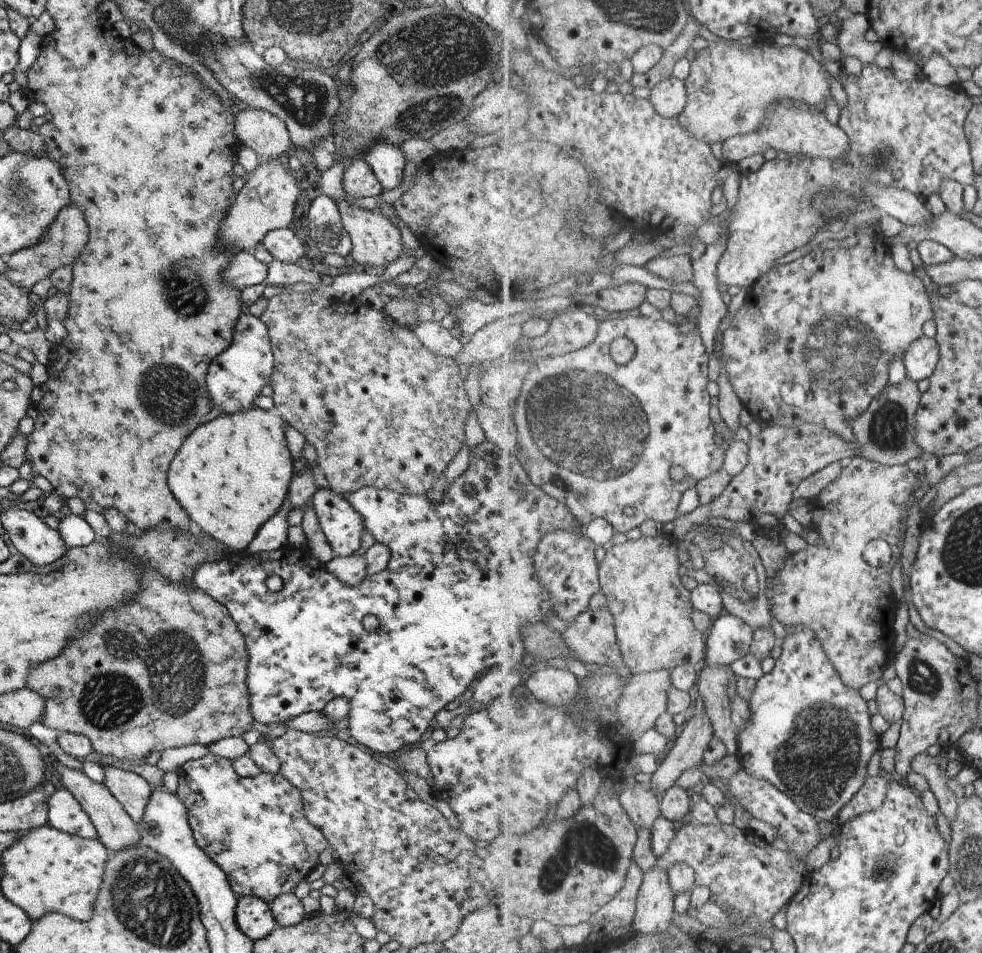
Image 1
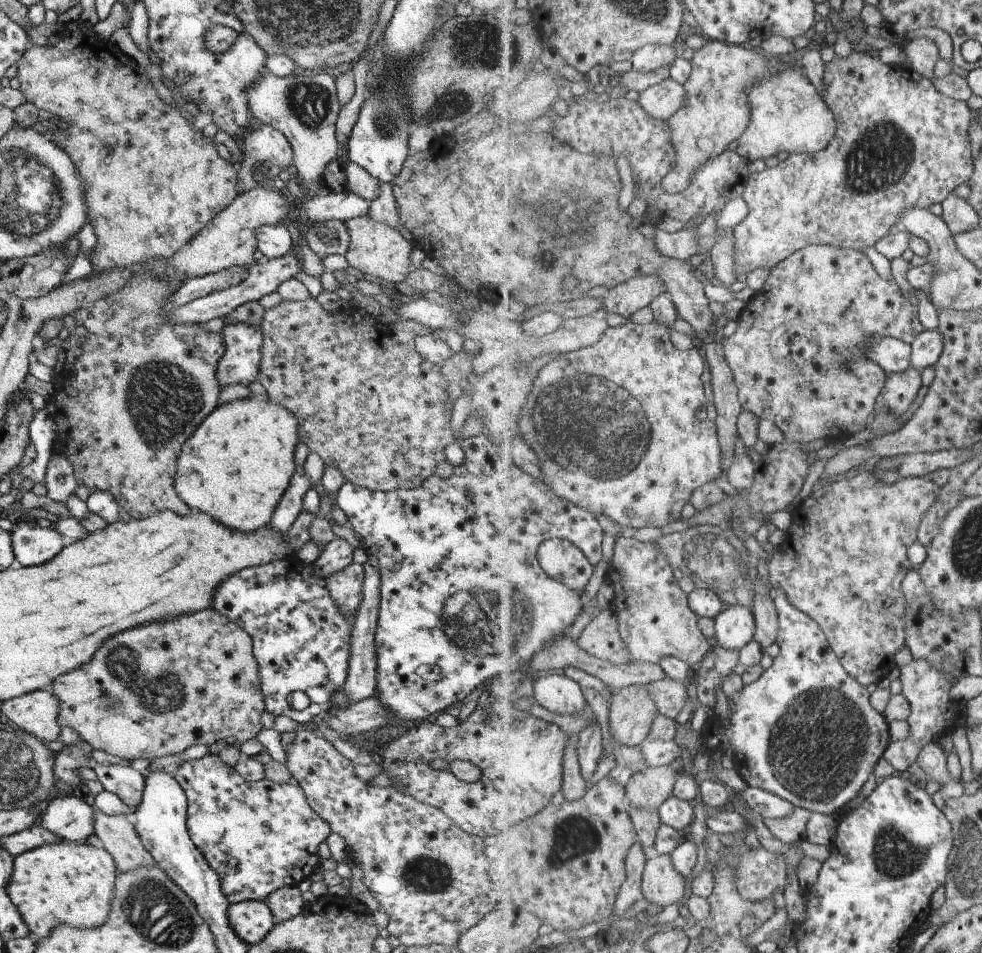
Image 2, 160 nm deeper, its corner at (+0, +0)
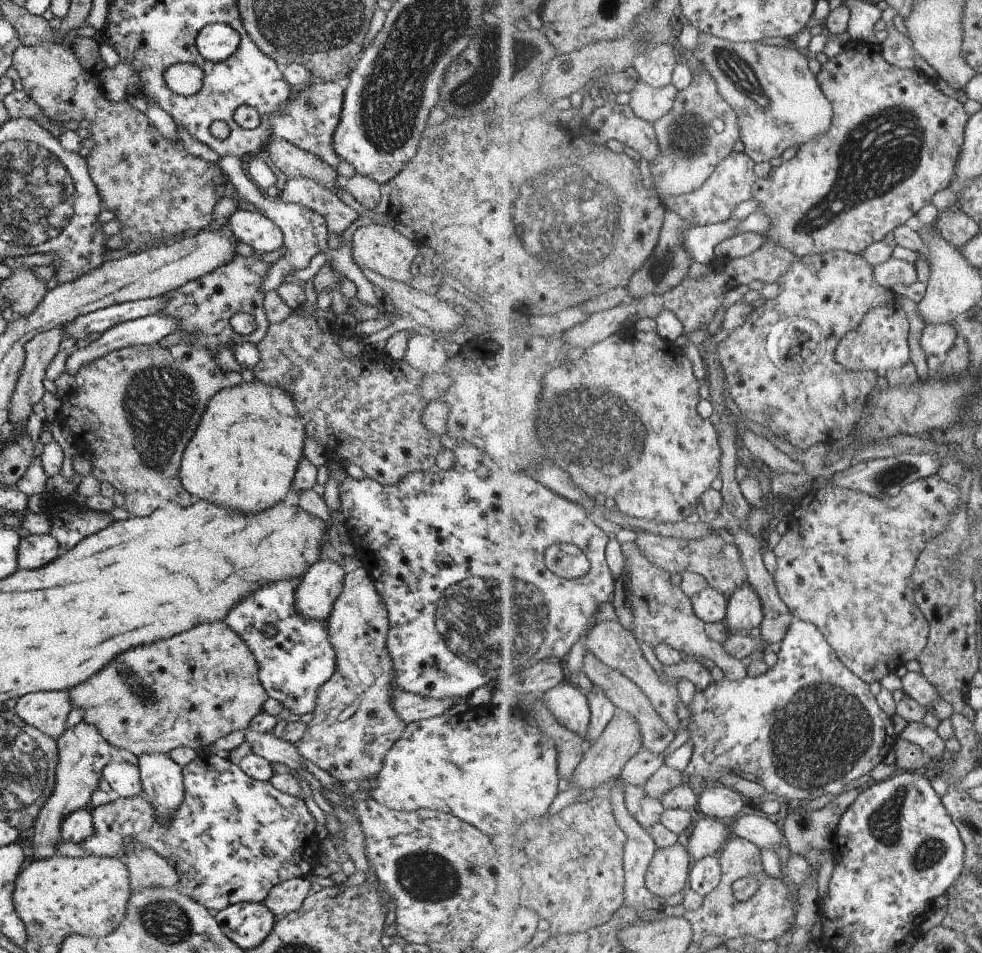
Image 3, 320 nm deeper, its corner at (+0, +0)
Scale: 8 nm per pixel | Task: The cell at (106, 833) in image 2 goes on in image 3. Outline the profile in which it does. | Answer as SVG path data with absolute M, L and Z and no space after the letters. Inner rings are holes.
M130 843L121 862L128 870L128 883L131 893L142 888L176 888L178 874L176 870L155 851Z

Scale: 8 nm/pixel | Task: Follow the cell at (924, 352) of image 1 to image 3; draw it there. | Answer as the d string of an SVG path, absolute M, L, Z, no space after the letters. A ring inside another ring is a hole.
M953 323L926 325L920 344L927 356L933 354L942 359L955 346L957 337L958 330Z

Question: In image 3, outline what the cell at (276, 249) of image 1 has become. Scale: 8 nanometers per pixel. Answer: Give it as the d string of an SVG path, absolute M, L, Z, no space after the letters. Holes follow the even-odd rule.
M237 207L234 212L224 220L228 229L233 233L237 241L251 246L255 253L271 252L279 246L283 245L283 235L281 231L271 222L265 218L259 211L250 212L249 210L242 210Z

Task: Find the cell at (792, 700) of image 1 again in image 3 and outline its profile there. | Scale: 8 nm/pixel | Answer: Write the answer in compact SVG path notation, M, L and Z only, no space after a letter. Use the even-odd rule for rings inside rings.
M794 617L792 620L790 629L786 634L786 637L780 644L780 651L778 652L778 660L776 664L762 675L756 677L745 677L742 681L729 680L723 676L720 681L712 682L707 688L696 689L692 698L692 702L689 705L689 722L687 730L689 732L689 740L691 740L694 753L692 761L688 766L689 776L701 775L705 780L705 783L713 784L717 783L715 779L711 778L711 764L715 762L721 770L725 768L727 772L745 772L745 774L754 774L757 777L758 782L761 783L768 792L772 792L782 801L792 805L795 803L804 804L813 798L819 798L819 796L825 796L825 794L841 794L843 788L849 786L851 782L859 780L861 776L868 776L869 772L881 764L885 760L885 756L889 754L889 750L894 748L894 744L899 736L895 735L895 726L893 726L893 720L891 717L881 708L877 696L871 692L871 686L868 682L865 682L862 678L859 678L852 670L841 662L837 651L833 648L833 645L825 638L820 628L809 621L804 621ZM703 708L711 708L707 712L707 724L711 726L709 728L709 736L705 734L705 740L709 738L711 742L705 742L703 744Z

